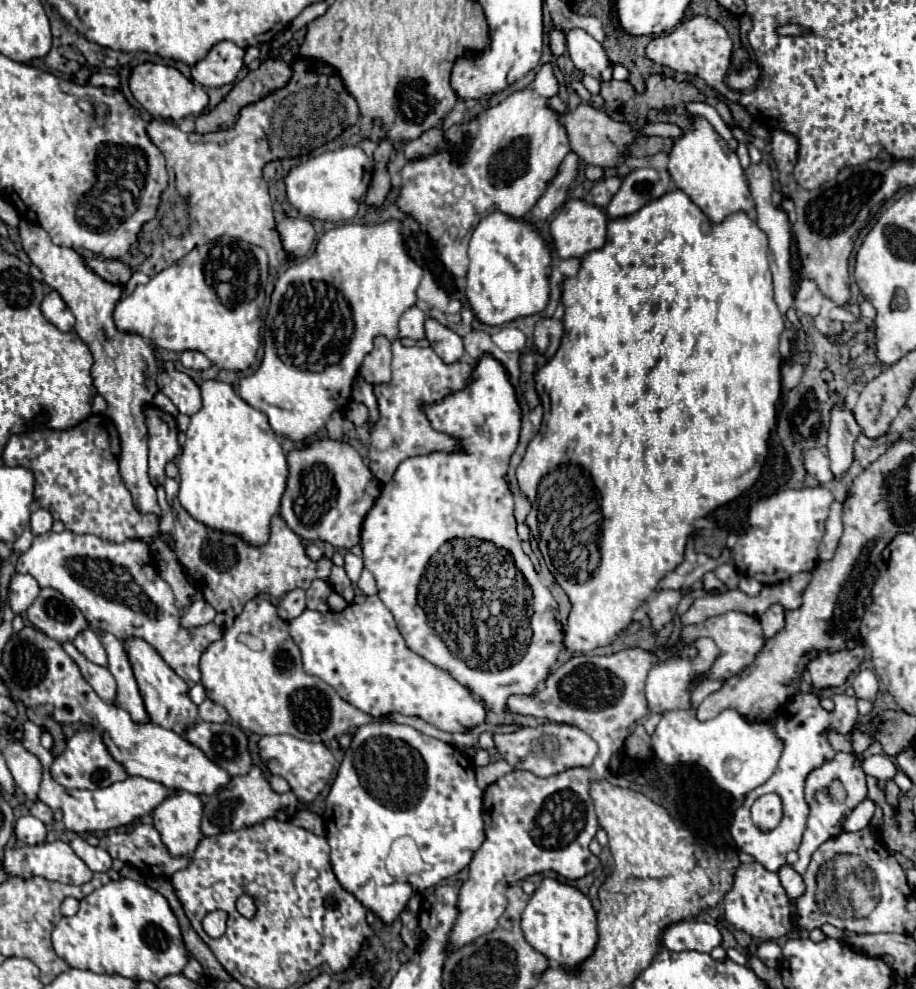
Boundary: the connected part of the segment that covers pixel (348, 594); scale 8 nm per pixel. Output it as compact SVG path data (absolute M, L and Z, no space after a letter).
M333 566L331 576L329 576L329 584L331 584L331 588L333 588L337 594L341 594L349 604L353 604L353 600L355 600L355 592L353 592L351 580L347 578L347 574L345 574L343 568Z

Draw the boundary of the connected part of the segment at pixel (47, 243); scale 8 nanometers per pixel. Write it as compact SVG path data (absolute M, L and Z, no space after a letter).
M21 220L19 224L21 244L29 260L41 270L43 282L61 294L73 316L77 318L75 332L89 346L95 364L91 368L93 384L97 392L105 398L105 416L113 420L121 438L121 458L119 474L133 496L135 508L143 514L155 514L161 518L161 508L157 504L155 486L147 474L147 426L143 406L149 404L157 392L155 374L158 373L155 354L146 340L137 334L117 332L113 324L113 308L121 298L121 288L105 282L93 270L87 268L85 260L71 248L53 244L51 236L35 222Z

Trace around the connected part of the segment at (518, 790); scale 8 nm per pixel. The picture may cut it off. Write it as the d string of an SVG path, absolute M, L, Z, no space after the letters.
M571 768L563 774L539 778L525 770L513 770L485 790L483 820L485 842L469 864L469 878L459 890L459 916L447 938L447 952L463 948L475 938L495 930L505 910L505 886L534 874L555 872L567 880L579 880L599 868L589 842L599 830L593 802L589 798L589 768Z

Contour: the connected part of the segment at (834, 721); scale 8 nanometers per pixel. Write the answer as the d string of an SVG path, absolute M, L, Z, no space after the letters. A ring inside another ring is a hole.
M797 694L795 698L791 698L791 702L787 702L783 706L783 710L779 712L779 716L775 718L775 730L779 730L779 738L783 738L783 754L779 758L779 766L775 770L775 774L759 788L755 788L747 798L745 804L735 812L733 816L733 824L731 824L731 836L737 844L737 848L741 852L751 854L765 870L769 872L779 872L779 868L783 868L787 864L787 852L797 850L801 844L801 836L807 824L807 812L809 806L805 804L803 798L803 786L805 786L805 776L815 768L821 766L827 758L835 756L835 750L831 748L831 744L827 742L827 728L835 728L841 734L851 732L855 720L857 720L857 702L855 698L849 698L845 694L837 694L833 698L835 702L835 710L833 712L825 712L819 706L819 698L815 694ZM775 792L777 796L781 796L783 800L783 818L779 822L777 828L773 830L759 830L753 820L751 820L751 804L755 802L757 796Z

